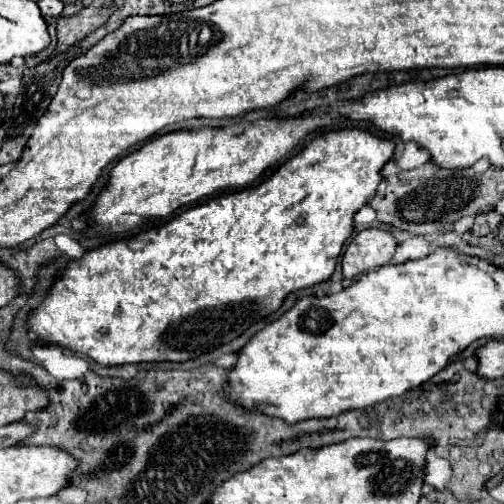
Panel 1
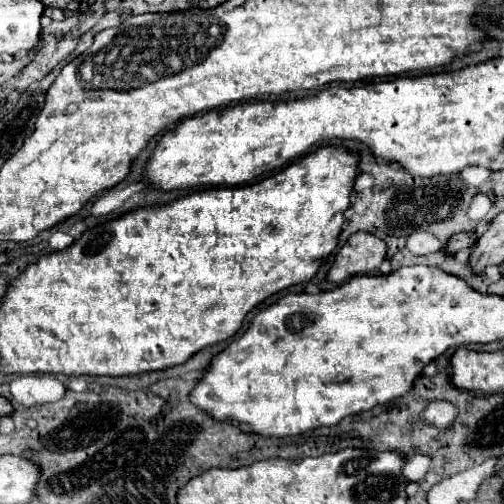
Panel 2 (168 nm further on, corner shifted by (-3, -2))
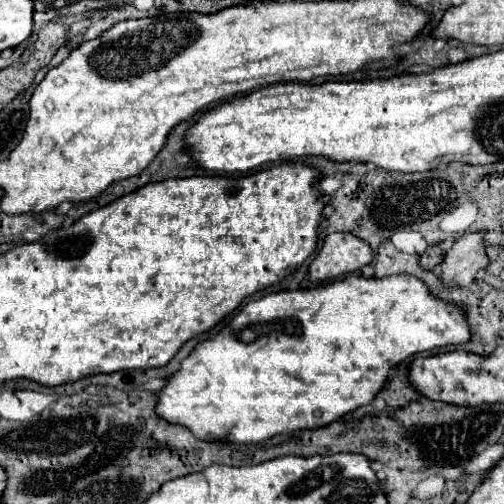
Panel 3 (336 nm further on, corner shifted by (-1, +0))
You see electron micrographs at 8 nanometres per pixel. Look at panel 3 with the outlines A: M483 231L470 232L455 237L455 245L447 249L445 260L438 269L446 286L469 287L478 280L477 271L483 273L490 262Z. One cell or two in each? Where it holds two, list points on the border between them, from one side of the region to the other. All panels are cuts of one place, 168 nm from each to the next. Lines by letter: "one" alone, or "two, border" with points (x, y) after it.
A: one

